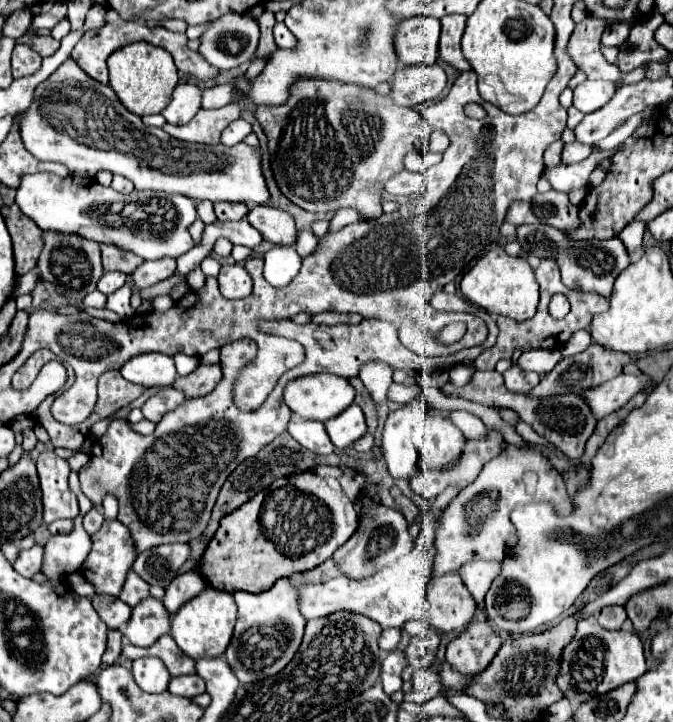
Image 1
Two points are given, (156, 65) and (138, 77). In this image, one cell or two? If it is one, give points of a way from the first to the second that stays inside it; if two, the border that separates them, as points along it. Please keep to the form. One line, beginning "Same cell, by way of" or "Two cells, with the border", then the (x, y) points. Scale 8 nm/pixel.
Same cell, by way of (145, 66)

